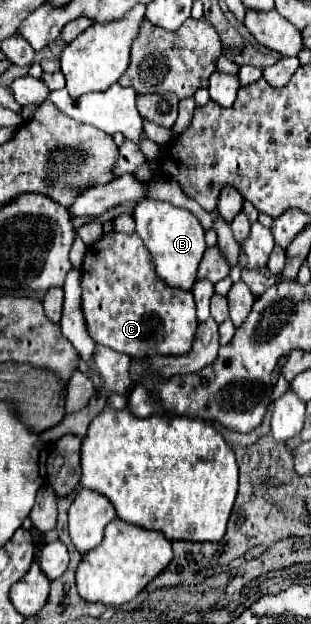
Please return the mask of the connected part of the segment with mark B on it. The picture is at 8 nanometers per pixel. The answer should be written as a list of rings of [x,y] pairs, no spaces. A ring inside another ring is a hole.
[[[153,199],[137,203],[133,219],[135,219],[135,233],[147,247],[157,277],[163,279],[169,287],[191,289],[197,279],[195,277],[197,265],[205,251],[205,229],[201,227],[201,223],[187,209]]]

